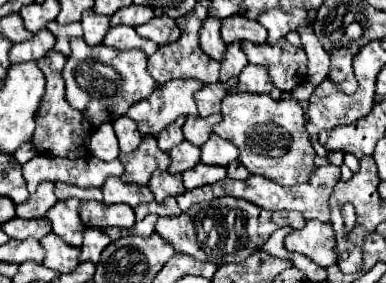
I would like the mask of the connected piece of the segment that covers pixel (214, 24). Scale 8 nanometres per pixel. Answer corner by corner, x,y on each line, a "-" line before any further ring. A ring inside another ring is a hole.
207,18
203,22
203,28
201,28
201,38
199,38
199,44
201,44
201,50
221,62
225,52
227,52
227,44
223,44
221,36
219,36
219,28
221,28
221,20
219,18

